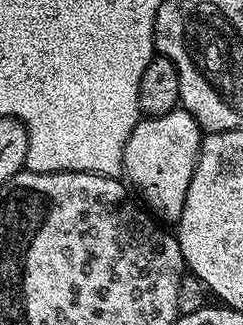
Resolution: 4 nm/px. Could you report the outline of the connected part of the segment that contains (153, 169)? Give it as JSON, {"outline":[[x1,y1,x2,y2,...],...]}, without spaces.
{"outline":[[178,109,138,119,127,141,123,153,124,178,134,192,137,190,141,194,140,202,166,224,176,224,183,213,187,185,191,185,191,177,195,173,202,138,203,132,195,117,191,117,187,110]]}

